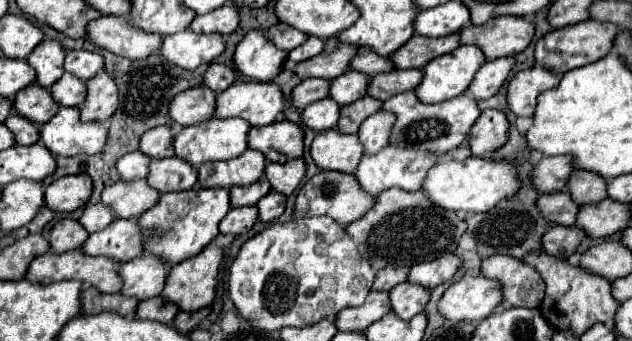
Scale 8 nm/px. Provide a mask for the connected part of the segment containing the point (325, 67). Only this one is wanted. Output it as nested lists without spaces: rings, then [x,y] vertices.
[[[335,37],[325,41],[325,49],[323,53],[319,53],[317,57],[311,57],[307,61],[301,61],[293,67],[293,73],[299,79],[309,79],[309,77],[319,77],[319,79],[335,79],[341,73],[345,73],[349,69],[349,61],[351,57],[357,53],[355,45],[345,45],[339,43]]]

